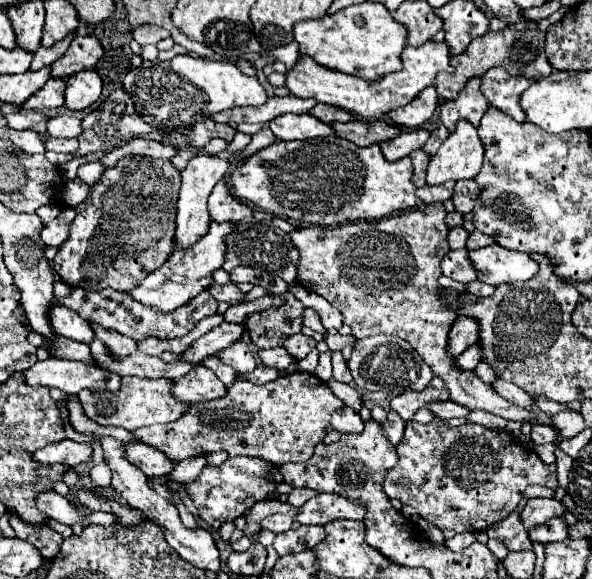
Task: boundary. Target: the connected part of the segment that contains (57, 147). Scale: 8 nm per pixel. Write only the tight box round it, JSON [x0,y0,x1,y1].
[46,139,78,153]

